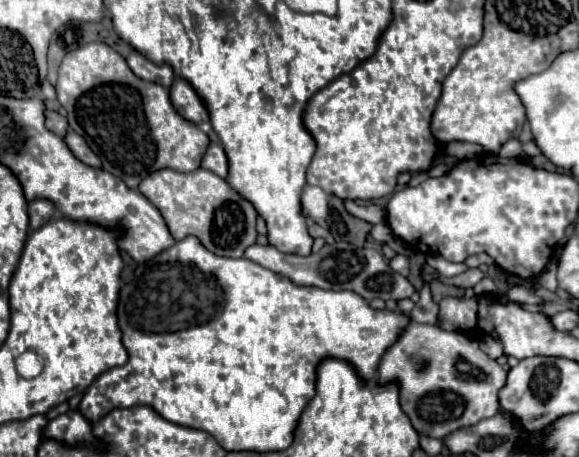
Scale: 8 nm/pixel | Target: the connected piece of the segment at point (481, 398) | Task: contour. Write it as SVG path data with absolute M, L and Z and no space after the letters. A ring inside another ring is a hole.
M409 320L379 364L381 382L401 382L401 406L415 430L439 440L459 428L475 426L479 420L495 416L501 410L497 390L505 386L505 378L507 372L481 352L477 340L463 332L447 332L415 320Z

